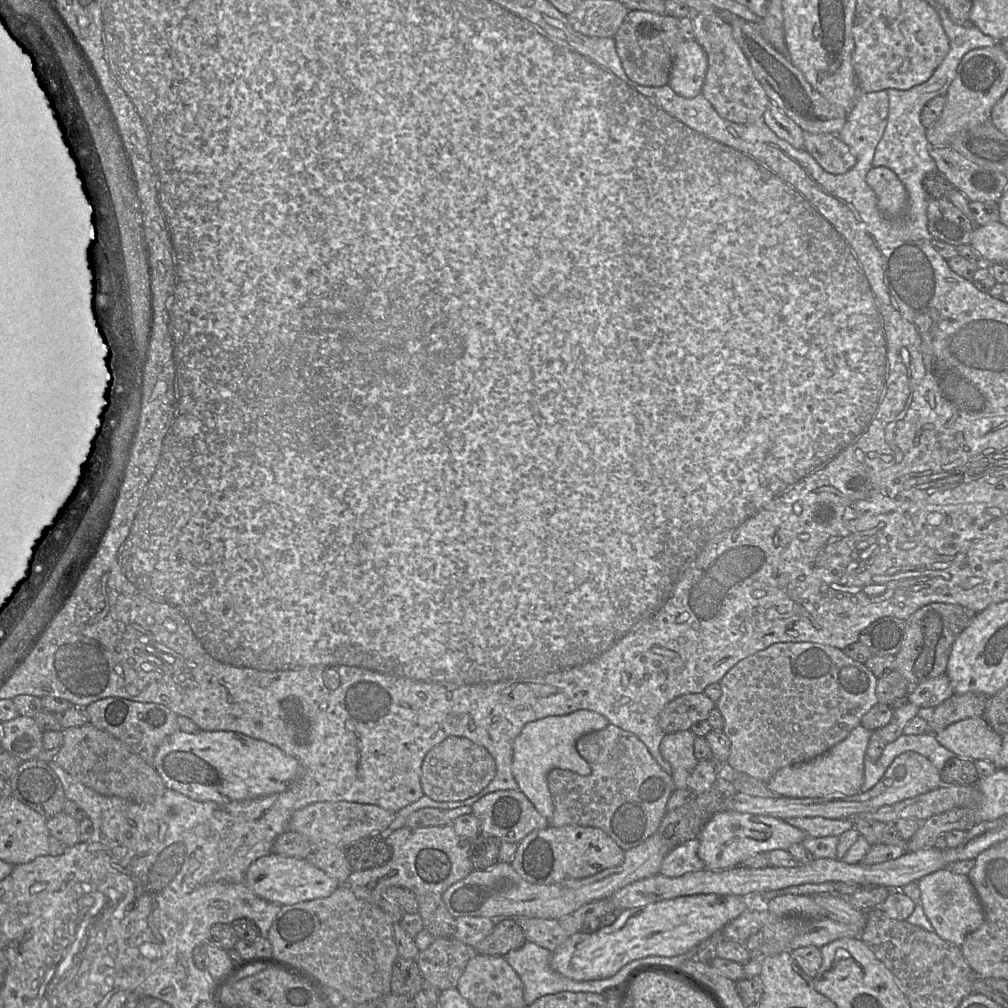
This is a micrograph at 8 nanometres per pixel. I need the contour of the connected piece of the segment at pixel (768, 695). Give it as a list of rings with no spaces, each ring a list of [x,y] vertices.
[[[778,642],[760,650],[736,663],[719,681],[721,696],[716,702],[716,708],[724,719],[724,727],[721,731],[730,740],[730,752],[727,763],[735,770],[746,773],[763,782],[767,782],[781,768],[811,760],[831,749],[844,740],[857,725],[862,717],[876,704],[876,686],[878,678],[864,665],[848,657],[841,649],[816,642]]]

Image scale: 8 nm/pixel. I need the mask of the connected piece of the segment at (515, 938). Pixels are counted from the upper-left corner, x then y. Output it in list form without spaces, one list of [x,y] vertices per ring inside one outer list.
[[[505,917],[496,919],[492,932],[471,949],[473,953],[505,956],[510,950],[522,947],[526,941],[517,920]]]

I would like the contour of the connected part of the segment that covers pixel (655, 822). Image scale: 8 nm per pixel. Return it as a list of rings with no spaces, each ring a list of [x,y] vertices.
[[[609,723],[604,729],[582,735],[576,741],[575,747],[589,763],[591,773],[580,775],[561,768],[554,768],[548,772],[547,784],[554,803],[549,826],[598,827],[609,834],[624,851],[635,847],[655,833],[667,812],[667,802],[675,786],[672,776],[659,766],[646,745],[633,733]]]

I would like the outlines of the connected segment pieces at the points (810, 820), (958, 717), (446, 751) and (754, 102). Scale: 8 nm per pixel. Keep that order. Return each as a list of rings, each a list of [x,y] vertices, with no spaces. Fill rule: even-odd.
[[[820,816],[790,817],[783,819],[788,824],[803,830],[807,836],[825,837],[839,836],[843,832],[855,827],[850,818],[831,819]]]
[[[976,693],[954,694],[935,707],[932,719],[927,721],[929,732],[936,734],[958,721],[982,717],[987,698]]]
[[[450,736],[433,747],[422,763],[421,785],[434,801],[460,801],[478,794],[496,774],[496,764],[481,745],[464,737]]]
[[[698,13],[693,20],[693,30],[694,39],[708,57],[708,70],[701,94],[722,118],[731,122],[747,125],[764,119],[764,113],[771,101],[734,39],[729,22],[720,13]]]

